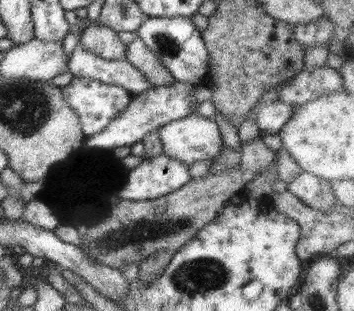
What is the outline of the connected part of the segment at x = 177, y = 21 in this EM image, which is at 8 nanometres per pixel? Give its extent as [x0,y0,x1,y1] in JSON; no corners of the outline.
[136,16,209,84]

